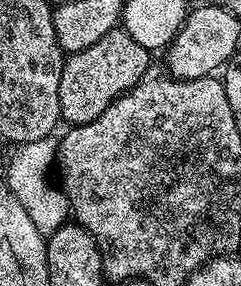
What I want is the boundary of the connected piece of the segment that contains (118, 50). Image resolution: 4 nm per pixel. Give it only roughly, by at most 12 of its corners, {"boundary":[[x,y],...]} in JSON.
{"boundary":[[124,28],[68,55],[61,116],[82,126],[151,69]]}

